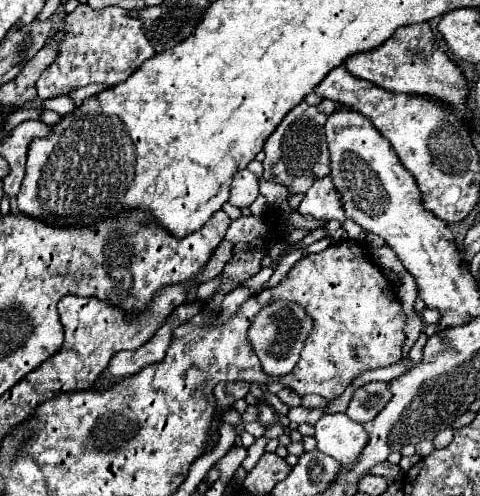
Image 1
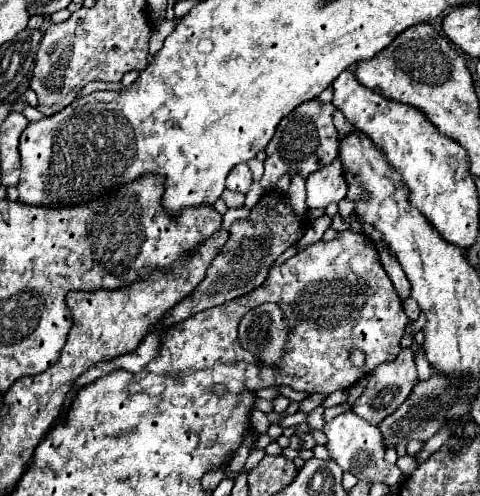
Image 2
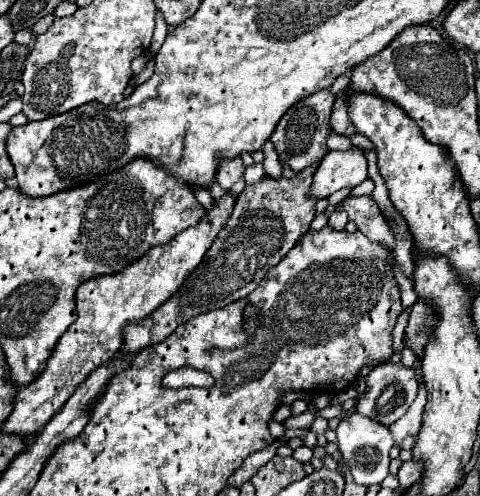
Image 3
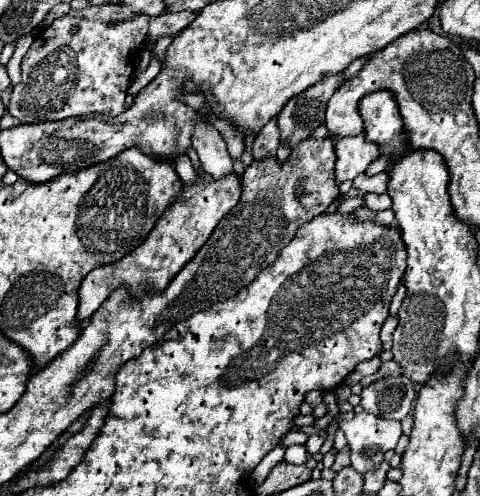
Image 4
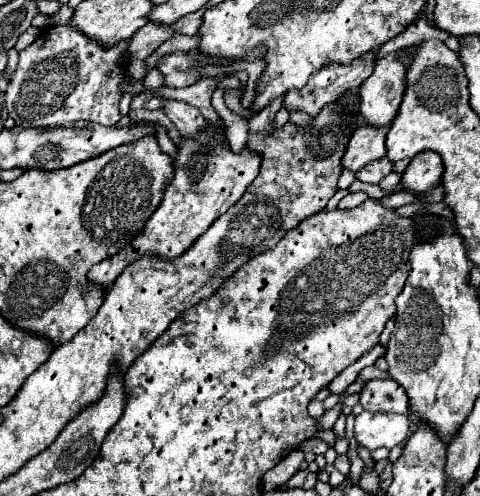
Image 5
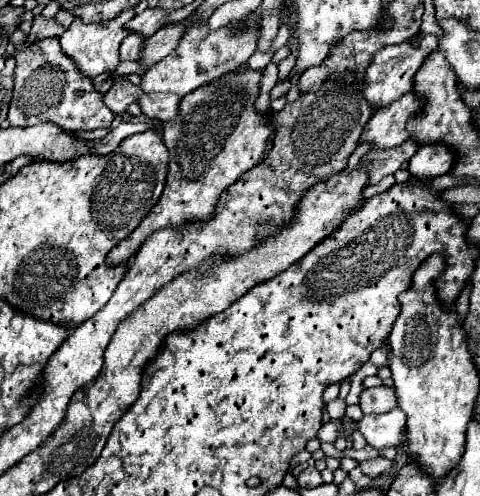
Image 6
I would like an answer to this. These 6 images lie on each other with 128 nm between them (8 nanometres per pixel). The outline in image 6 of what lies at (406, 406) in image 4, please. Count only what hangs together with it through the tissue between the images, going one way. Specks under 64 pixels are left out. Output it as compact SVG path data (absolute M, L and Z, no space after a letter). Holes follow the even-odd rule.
M376 386L376 388L364 388L360 394L360 408L362 414L382 414L396 406L394 390L388 386Z

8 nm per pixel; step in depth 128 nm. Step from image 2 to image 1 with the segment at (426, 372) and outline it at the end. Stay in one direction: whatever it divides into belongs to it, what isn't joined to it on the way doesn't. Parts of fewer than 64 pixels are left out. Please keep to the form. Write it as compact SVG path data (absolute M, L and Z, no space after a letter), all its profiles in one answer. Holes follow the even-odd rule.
M422 332L420 334L420 338L416 340L416 344L412 346L412 350L410 350L410 360L414 362L414 364L418 364L418 362L422 362L422 350L424 350L424 344L426 344L426 334Z

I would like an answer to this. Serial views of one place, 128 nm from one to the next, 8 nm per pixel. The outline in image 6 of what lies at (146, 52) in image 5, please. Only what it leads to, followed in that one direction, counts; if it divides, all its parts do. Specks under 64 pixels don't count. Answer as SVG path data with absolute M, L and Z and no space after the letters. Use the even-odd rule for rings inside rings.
M128 34L122 44L120 44L120 60L136 60L140 58L140 48L142 48L144 38L136 34Z

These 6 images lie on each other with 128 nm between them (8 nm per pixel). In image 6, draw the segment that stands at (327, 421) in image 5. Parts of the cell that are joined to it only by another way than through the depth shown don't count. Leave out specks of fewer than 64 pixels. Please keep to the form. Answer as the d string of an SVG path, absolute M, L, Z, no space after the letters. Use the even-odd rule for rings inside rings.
M336 398L336 400L332 400L332 402L326 404L326 410L328 410L328 414L330 414L332 420L344 418L344 414L346 414L346 402L340 400L340 398Z

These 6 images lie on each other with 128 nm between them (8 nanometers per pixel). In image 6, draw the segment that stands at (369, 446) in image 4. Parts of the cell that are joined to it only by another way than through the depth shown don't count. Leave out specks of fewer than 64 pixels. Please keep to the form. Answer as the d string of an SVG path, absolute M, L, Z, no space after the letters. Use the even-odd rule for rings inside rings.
M392 408L390 412L376 414L376 416L364 416L360 420L360 432L366 438L370 446L376 450L384 446L400 446L404 442L404 424L406 416L400 408Z

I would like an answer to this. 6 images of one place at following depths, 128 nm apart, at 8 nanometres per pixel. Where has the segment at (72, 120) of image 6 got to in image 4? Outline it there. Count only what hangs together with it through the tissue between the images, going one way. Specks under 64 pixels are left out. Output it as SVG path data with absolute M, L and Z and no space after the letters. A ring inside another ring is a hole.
M118 4L88 6L78 12L68 12L66 16L54 20L48 28L44 28L22 58L22 82L14 86L6 112L18 118L22 124L84 118L90 114L102 114L108 118L122 114L126 110L126 90L130 84L130 76L134 74L138 54L146 44L148 16L134 16L124 24L108 26L106 22L110 20L112 12L116 12L116 8Z

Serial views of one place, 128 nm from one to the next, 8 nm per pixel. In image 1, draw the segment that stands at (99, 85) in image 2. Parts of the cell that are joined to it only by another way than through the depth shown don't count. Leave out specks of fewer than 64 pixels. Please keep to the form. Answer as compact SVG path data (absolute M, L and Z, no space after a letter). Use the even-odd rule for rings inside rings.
M64 95L57 98L45 100L43 102L43 108L55 111L64 116L72 112L72 110L75 108L75 105L70 96Z

